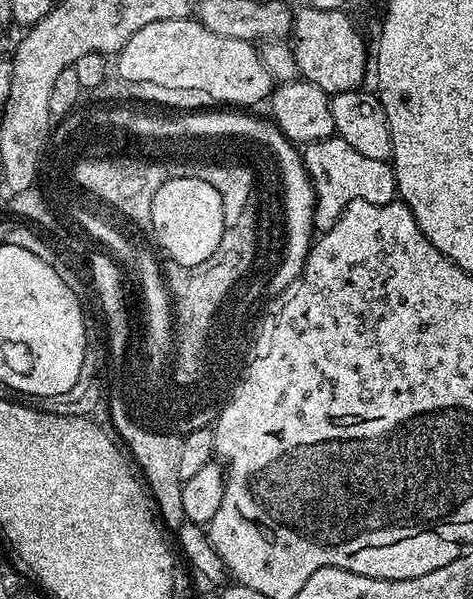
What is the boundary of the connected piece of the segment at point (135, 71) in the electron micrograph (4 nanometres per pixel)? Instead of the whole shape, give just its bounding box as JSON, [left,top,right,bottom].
[117,18,273,106]

